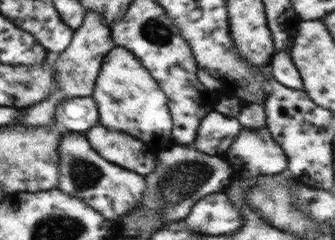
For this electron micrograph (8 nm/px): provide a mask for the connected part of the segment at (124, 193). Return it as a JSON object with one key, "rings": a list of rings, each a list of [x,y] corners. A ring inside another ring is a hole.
{"rings":[[[67,131],[58,145],[58,157],[60,179],[57,179],[57,188],[60,191],[81,199],[104,218],[116,223],[124,219],[120,215],[138,209],[145,190],[145,176],[106,161],[90,147],[84,133]]]}

